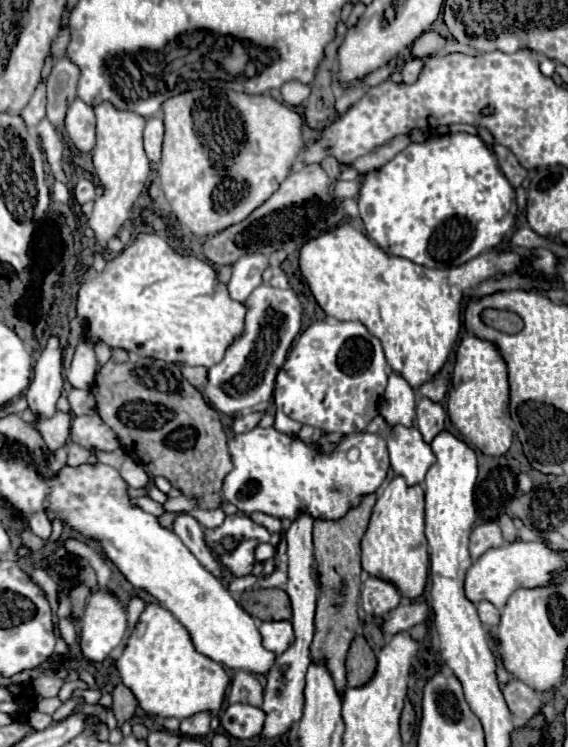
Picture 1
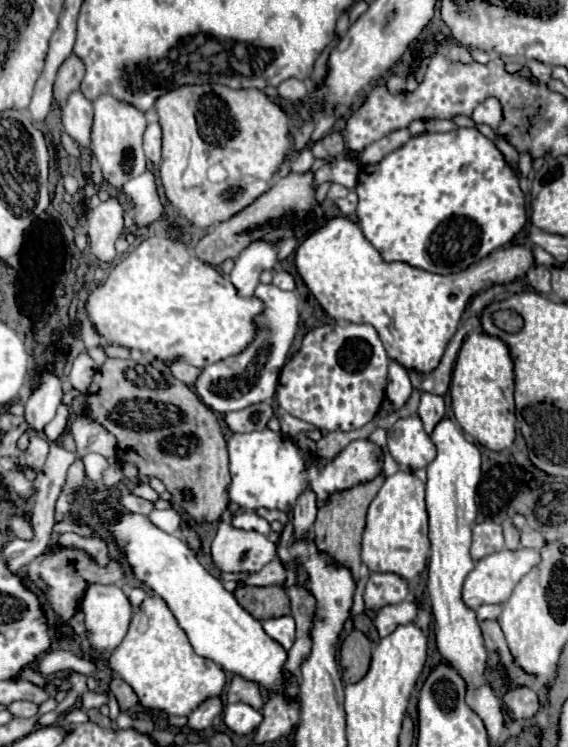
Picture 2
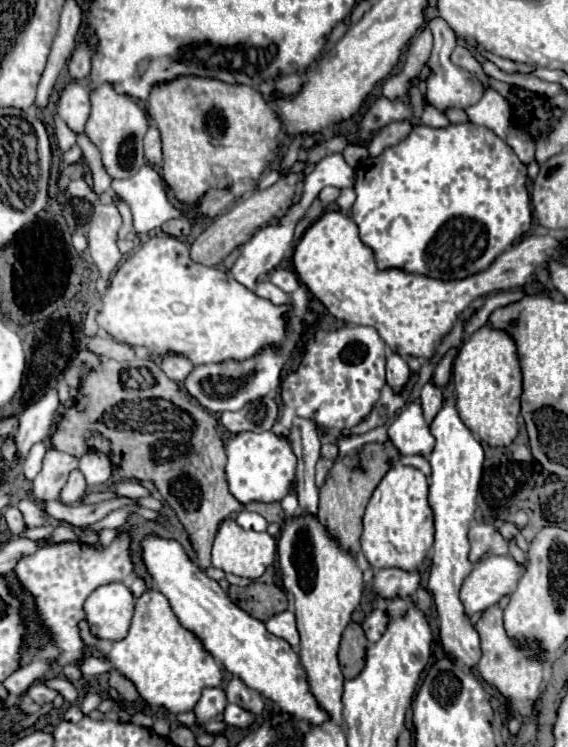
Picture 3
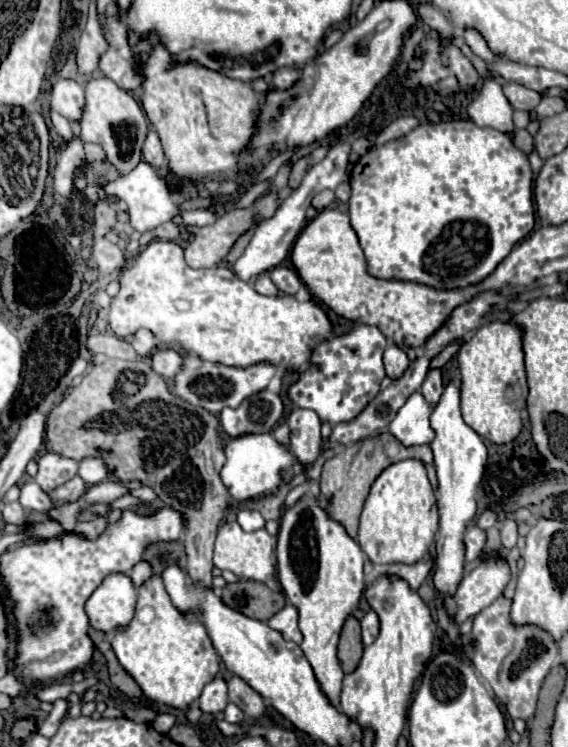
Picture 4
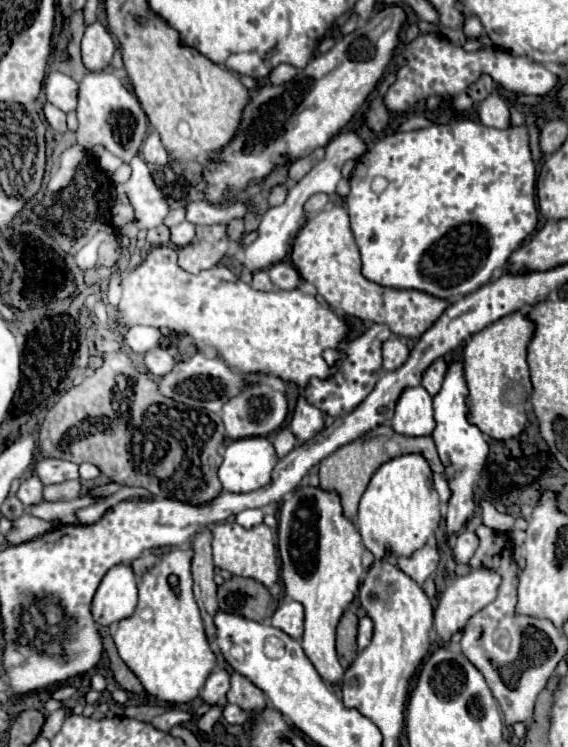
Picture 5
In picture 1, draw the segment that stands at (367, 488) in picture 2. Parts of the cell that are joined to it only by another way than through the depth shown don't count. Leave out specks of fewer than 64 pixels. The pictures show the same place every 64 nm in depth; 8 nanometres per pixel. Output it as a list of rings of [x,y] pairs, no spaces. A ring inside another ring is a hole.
[[[376,492],[372,496],[362,496],[360,504],[350,508],[340,520],[316,520],[314,522],[314,560],[320,572],[320,596],[316,608],[316,634],[312,642],[312,658],[320,660],[322,656],[328,662],[328,668],[334,676],[336,688],[342,692],[346,688],[346,668],[344,658],[352,638],[358,632],[360,620],[356,614],[358,596],[360,596],[360,538],[366,532],[372,506],[376,502]]]

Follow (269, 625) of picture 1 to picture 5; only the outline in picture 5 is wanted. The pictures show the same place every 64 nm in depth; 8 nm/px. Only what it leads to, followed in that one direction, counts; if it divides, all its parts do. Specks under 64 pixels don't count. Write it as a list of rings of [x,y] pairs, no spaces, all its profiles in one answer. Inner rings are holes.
[[[286,598],[272,616],[272,626],[280,628],[288,636],[300,640],[304,632],[304,606],[296,600]]]

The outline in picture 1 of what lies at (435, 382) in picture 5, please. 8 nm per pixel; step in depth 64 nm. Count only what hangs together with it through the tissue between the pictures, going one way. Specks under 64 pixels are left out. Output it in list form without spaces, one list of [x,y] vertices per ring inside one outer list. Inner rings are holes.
[[[420,398],[416,406],[416,424],[424,436],[426,442],[432,442],[432,438],[444,428],[446,422],[446,412],[440,402],[434,402],[430,398]]]

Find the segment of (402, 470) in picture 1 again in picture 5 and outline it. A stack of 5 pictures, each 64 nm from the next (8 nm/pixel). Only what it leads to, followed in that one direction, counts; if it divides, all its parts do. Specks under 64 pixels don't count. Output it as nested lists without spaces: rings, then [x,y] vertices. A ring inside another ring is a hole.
[[[424,386],[404,388],[400,400],[396,402],[396,412],[392,418],[392,428],[406,436],[432,434],[432,396]]]

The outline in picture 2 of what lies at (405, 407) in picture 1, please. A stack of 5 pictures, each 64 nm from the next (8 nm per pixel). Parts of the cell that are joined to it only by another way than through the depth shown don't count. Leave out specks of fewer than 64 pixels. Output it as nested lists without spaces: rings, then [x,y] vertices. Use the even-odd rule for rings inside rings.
[[[390,360],[390,366],[388,366],[388,388],[386,388],[386,394],[392,402],[394,408],[400,408],[408,396],[412,392],[412,382],[410,382],[410,376],[408,376],[408,370],[396,362],[396,360]]]

